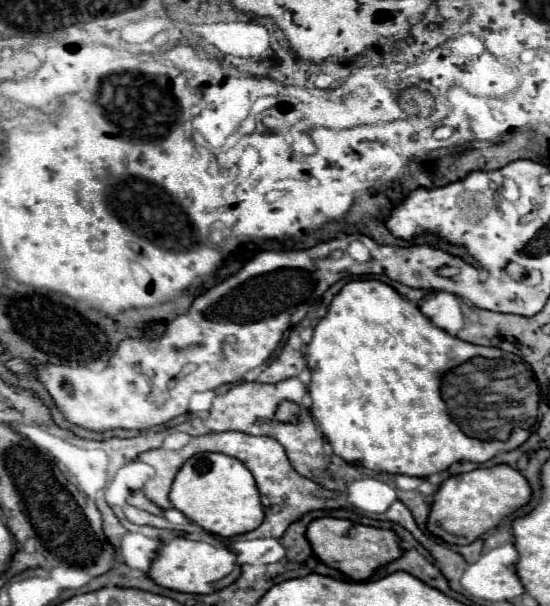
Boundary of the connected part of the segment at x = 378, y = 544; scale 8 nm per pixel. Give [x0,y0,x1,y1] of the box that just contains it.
[306,517,402,581]

